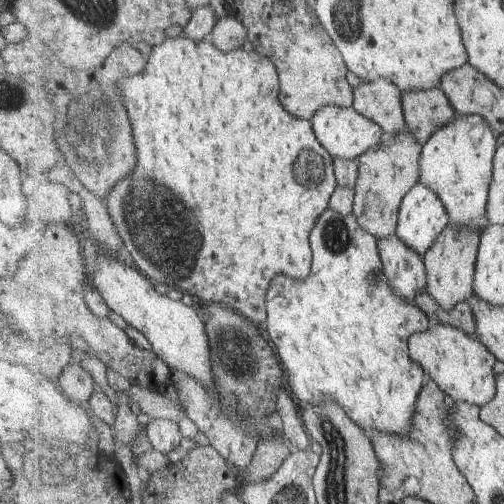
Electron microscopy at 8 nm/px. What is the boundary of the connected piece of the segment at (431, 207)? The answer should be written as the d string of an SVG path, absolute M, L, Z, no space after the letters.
M421 181L402 200L396 233L425 256L450 223L450 213L436 192Z

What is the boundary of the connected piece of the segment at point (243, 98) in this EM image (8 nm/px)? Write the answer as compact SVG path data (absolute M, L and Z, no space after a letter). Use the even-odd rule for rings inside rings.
M177 31L171 33L160 45L152 47L151 50L151 54L145 57L146 66L140 73L123 77L115 83L117 90L124 98L132 124L134 141L138 148L138 166L115 185L114 191L106 196L106 202L102 204L107 209L115 230L125 242L126 248L131 250L135 264L151 280L155 283L163 282L182 292L186 291L205 303L225 303L247 320L253 321L259 328L263 328L268 319L267 293L274 276L279 273L303 280L312 273L314 250L310 243L310 236L318 218L329 208L330 198L338 187L334 167L335 157L319 142L311 120L293 116L282 105L278 68L268 56L262 55L249 46L225 52L209 37L197 41ZM163 186L171 186L173 190L185 192L185 194L175 194L175 200L173 200L173 194L163 194ZM181 206L189 210L191 216L181 214Z

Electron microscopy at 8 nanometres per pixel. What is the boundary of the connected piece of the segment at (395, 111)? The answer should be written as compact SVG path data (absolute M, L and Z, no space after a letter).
M390 80L362 81L354 89L354 107L379 124L385 134L397 135L407 128L402 93Z

